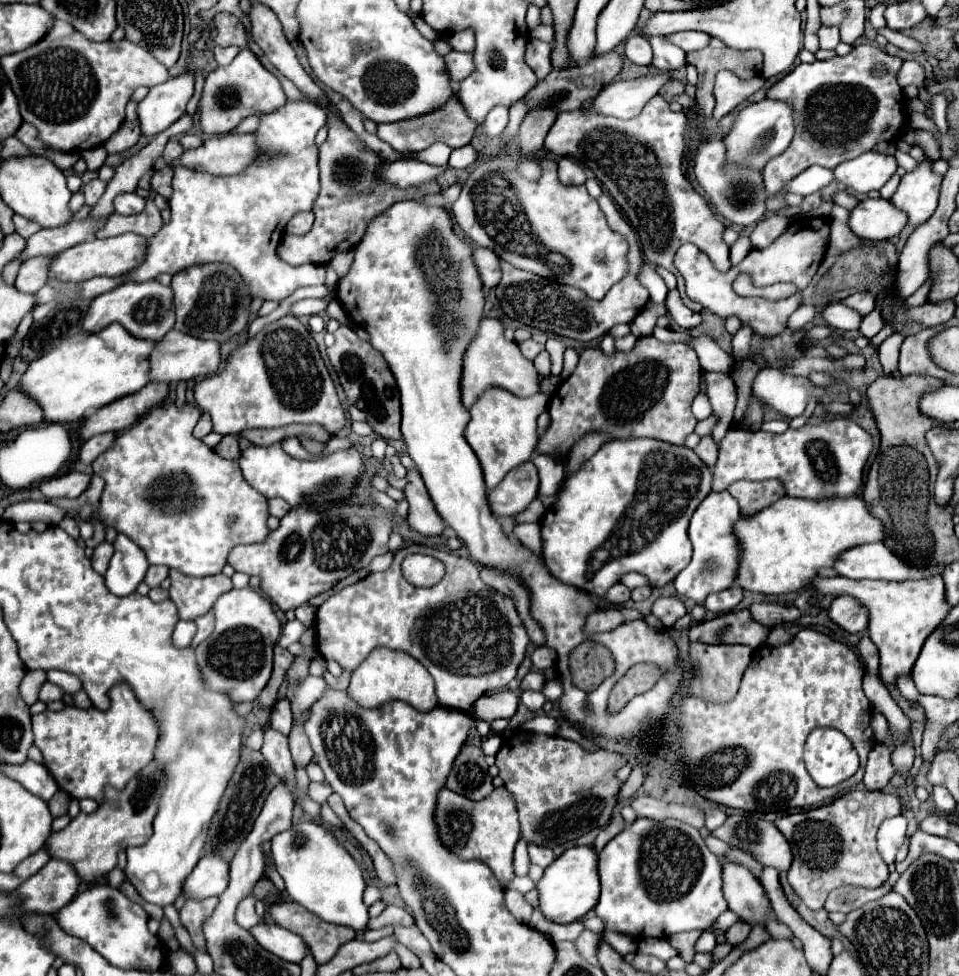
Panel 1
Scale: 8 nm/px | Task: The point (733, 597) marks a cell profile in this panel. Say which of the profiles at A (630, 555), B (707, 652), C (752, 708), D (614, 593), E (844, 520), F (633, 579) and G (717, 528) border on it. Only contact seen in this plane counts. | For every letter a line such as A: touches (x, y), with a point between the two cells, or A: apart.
A: apart
B: apart
C: apart
D: apart
E: touches (740, 587)
F: apart
G: touches (717, 592)

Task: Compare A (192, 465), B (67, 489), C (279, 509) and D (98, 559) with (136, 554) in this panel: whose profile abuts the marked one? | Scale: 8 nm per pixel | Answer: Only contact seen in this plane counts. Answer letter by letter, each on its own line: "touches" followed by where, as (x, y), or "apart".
A: touches (137, 545)
B: apart
C: apart
D: touches (110, 559)

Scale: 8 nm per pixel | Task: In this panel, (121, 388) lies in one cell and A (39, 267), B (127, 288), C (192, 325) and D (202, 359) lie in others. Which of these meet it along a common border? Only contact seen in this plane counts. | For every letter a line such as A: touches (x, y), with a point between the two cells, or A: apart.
A: apart
B: touches (124, 328)
C: apart
D: touches (149, 361)

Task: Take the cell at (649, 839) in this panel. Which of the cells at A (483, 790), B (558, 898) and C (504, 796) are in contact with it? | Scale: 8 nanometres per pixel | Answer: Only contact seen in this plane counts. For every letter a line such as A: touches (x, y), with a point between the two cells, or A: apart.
A: apart
B: touches (599, 879)
C: apart

